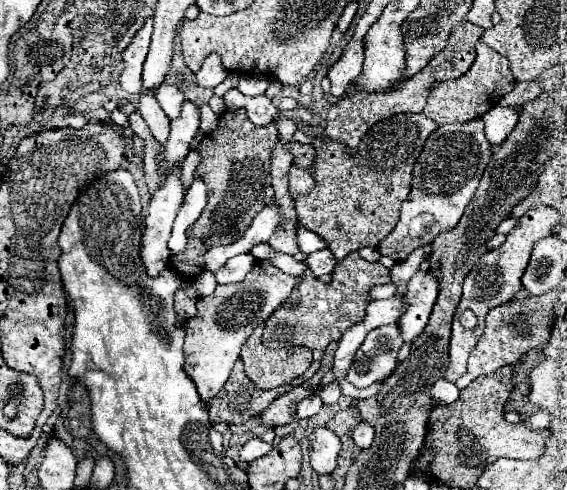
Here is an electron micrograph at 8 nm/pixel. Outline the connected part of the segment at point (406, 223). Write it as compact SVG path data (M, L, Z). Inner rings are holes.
M482 118L464 124L438 126L430 134L414 166L412 192L402 202L400 220L396 228L386 240L378 244L380 254L400 262L412 252L412 248L424 246L424 242L432 242L432 238L436 238L440 232L454 228L460 222L464 208L470 204L490 158L492 158L492 150L490 150L490 142L484 138Z

